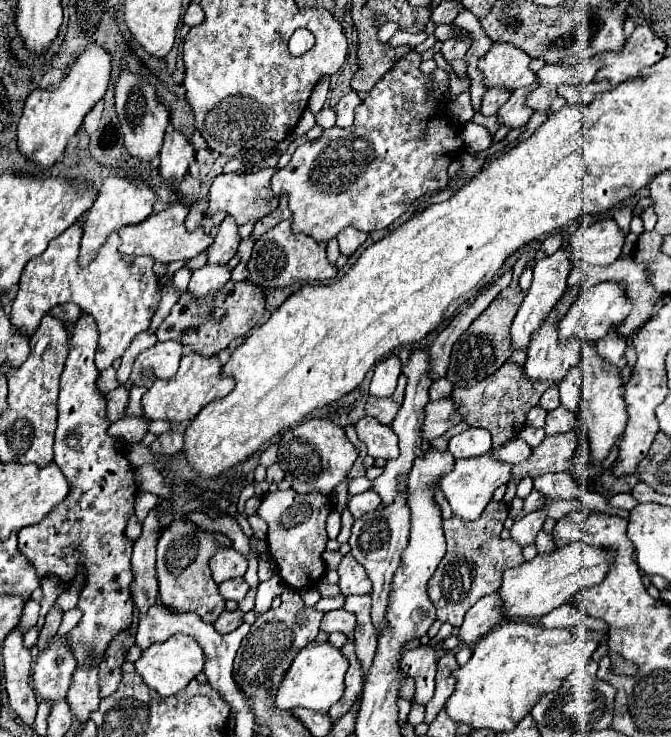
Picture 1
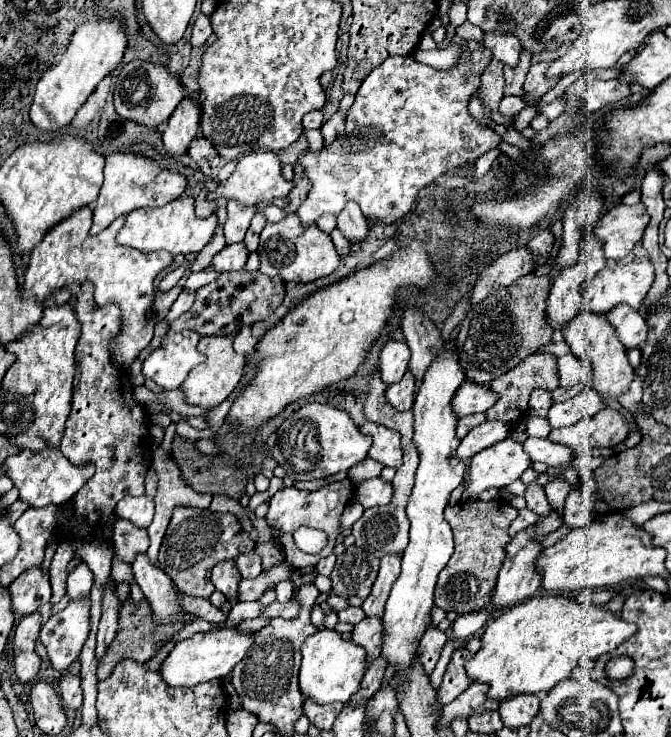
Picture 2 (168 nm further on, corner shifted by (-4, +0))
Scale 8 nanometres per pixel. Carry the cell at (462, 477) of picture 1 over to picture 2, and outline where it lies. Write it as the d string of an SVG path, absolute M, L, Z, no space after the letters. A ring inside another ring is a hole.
M511 438L481 450L473 456L473 462L469 462L469 476L465 480L461 500L477 500L485 490L513 484L529 468L529 464L531 460L523 452L523 446Z

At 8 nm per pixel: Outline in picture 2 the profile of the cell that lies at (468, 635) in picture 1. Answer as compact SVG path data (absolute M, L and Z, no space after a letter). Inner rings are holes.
M555 512L555 514L547 516L547 518L541 518L537 522L535 530L529 526L523 532L519 532L513 538L513 542L507 544L507 548L505 548L507 550L507 558L505 558L505 564L503 564L503 568L499 572L497 586L493 590L489 608L493 608L493 610L505 610L505 608L521 604L527 598L533 598L537 594L537 590L539 590L539 578L535 578L535 570L531 570L531 562L535 562L535 554L539 554L539 550L543 550L543 548L533 542L533 536L545 536L545 534L557 530L559 526L561 526L561 516L559 516L559 512Z

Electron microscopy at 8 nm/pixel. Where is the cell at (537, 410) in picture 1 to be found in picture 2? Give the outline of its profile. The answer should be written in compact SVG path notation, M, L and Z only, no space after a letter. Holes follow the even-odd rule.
M541 388L533 390L531 398L529 398L529 414L545 418L549 408L551 408L551 392L549 390L541 390Z

